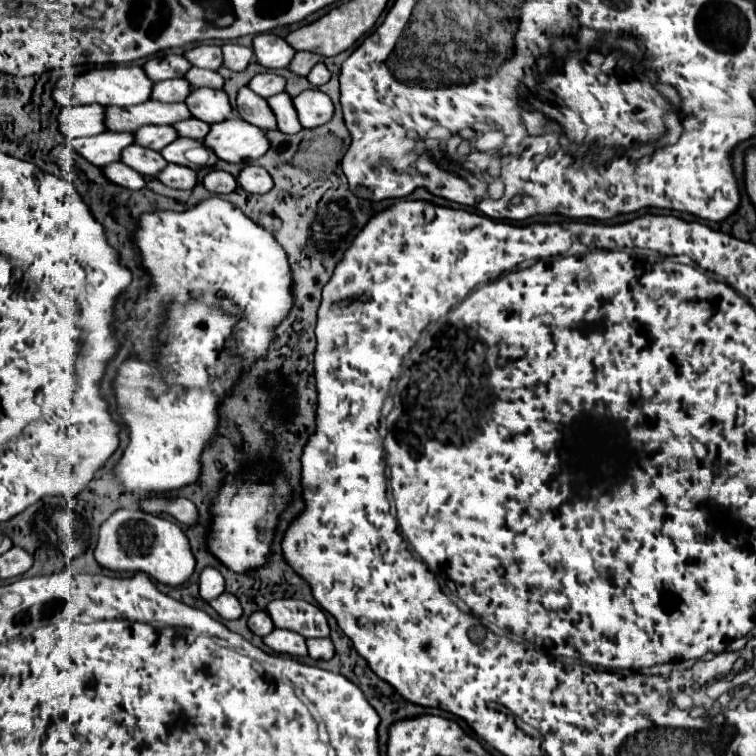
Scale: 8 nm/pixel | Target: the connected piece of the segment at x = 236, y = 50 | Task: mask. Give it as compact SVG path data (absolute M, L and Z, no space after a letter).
M224 44L222 52L224 52L224 66L228 66L230 70L244 70L252 60L252 50L240 44Z

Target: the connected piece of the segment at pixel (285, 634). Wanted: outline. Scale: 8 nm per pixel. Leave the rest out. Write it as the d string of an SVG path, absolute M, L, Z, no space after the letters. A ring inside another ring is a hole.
M274 628L268 636L264 636L264 642L266 642L274 652L280 652L280 654L290 654L290 656L296 656L296 658L302 658L302 656L308 654L306 640L300 638L300 634L290 632L290 630Z

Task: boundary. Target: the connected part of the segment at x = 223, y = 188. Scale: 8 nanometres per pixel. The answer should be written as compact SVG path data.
M210 170L204 176L202 184L212 194L230 194L238 186L236 178L230 172L226 172L226 170Z

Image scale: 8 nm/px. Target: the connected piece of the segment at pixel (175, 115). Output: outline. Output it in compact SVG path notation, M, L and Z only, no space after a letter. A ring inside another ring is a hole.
M146 100L130 108L108 106L106 108L106 126L116 132L124 132L124 130L136 132L140 126L146 126L146 124L176 124L190 116L192 114L184 102L164 104L156 100Z

